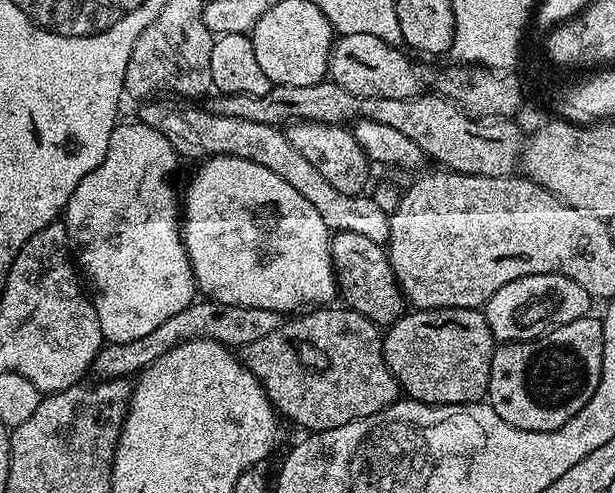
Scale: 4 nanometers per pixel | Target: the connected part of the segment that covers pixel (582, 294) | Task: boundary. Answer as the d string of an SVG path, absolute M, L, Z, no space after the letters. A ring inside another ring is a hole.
M531 274L498 288L498 292L490 296L482 313L493 339L503 344L529 342L531 338L546 334L555 326L570 324L570 320L578 320L589 313L588 305L590 299L582 284L561 274Z

